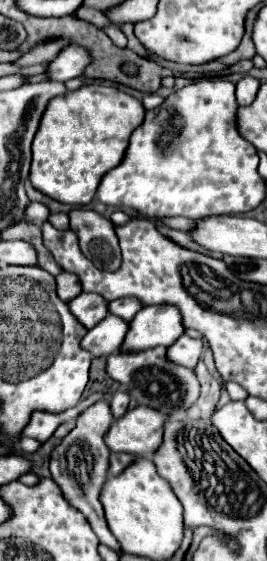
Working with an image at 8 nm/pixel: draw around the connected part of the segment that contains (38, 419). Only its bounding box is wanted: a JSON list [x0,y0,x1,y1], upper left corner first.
[20,392,106,442]

